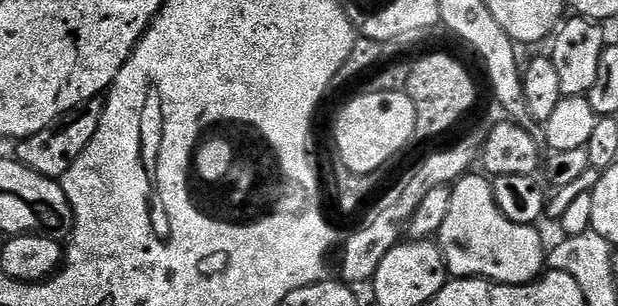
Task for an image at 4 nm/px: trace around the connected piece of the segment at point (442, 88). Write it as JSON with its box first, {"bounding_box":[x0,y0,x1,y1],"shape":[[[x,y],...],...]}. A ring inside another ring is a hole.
{"bounding_box":[404,54,474,139],"shape":[[[430,54],[415,61],[404,92],[416,108],[414,132],[419,139],[434,138],[452,129],[474,106],[474,82],[469,72],[446,54]]]}

